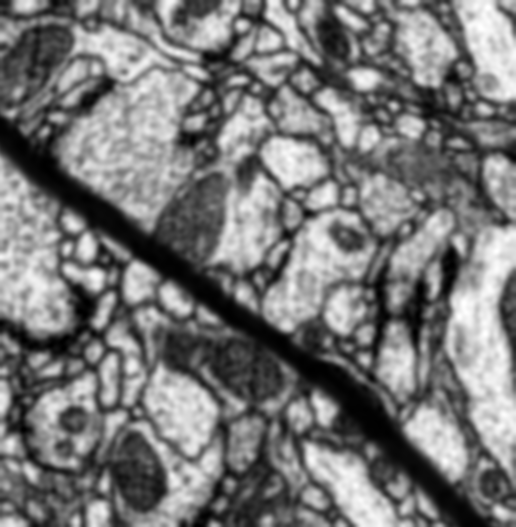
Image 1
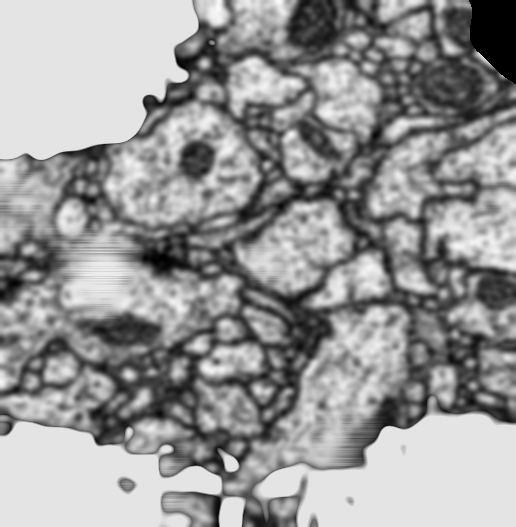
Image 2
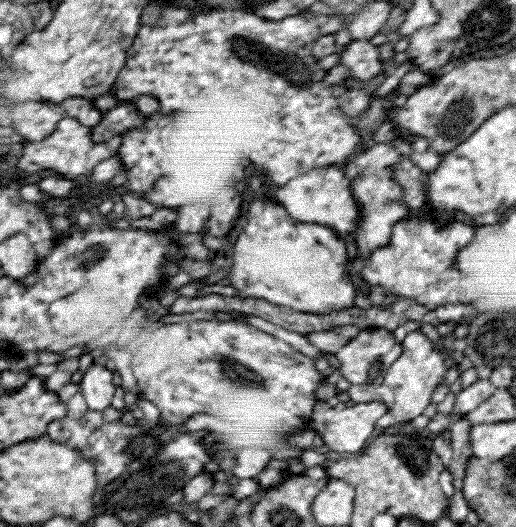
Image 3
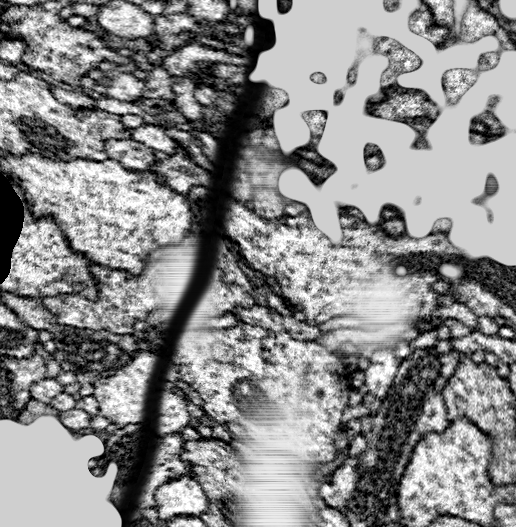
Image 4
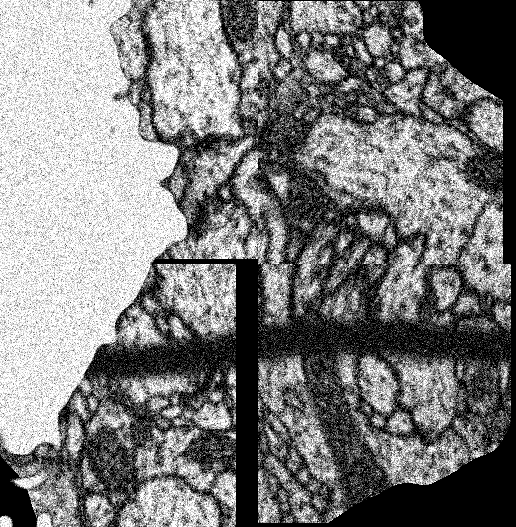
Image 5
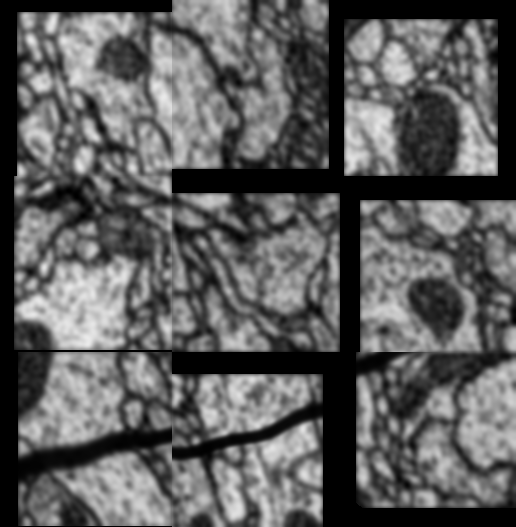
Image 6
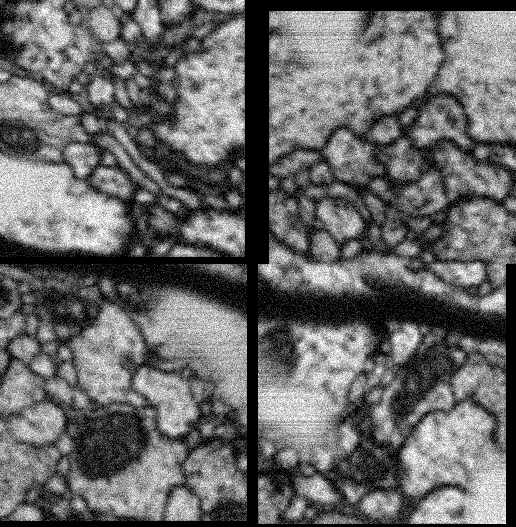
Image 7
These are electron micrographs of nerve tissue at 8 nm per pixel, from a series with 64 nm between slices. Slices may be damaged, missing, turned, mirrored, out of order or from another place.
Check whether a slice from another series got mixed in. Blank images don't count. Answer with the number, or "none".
1

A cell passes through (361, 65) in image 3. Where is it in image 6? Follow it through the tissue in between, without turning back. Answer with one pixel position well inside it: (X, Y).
(84, 159)

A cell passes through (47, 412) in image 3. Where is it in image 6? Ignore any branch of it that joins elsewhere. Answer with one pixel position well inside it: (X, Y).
(438, 461)

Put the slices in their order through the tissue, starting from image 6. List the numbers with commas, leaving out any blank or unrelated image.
6, 4, 7, 5, 2, 3

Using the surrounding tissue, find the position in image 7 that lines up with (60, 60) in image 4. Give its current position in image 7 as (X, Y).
(58, 60)

